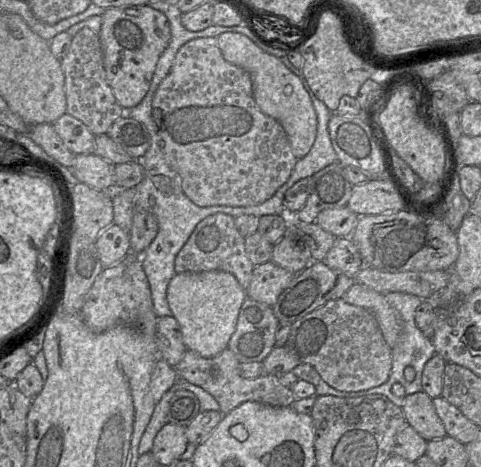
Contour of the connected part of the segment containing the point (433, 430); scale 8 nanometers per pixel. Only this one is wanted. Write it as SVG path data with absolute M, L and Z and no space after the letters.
M424 391L406 396L402 411L407 424L427 442L447 435L432 398Z

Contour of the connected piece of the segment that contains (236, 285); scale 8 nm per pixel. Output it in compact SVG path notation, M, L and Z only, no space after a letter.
M221 270L176 273L167 287L168 305L180 325L185 346L204 358L212 358L228 348L246 297L246 290L236 277Z

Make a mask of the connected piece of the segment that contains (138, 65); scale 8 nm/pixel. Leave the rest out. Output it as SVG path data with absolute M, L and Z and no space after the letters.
M150 5L112 7L102 15L99 35L106 81L119 105L133 108L147 94L157 62L170 42L169 21Z

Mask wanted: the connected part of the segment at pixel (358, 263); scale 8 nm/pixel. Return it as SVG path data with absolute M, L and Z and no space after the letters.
M350 237L337 238L323 262L329 268L352 277L363 268L363 259Z

